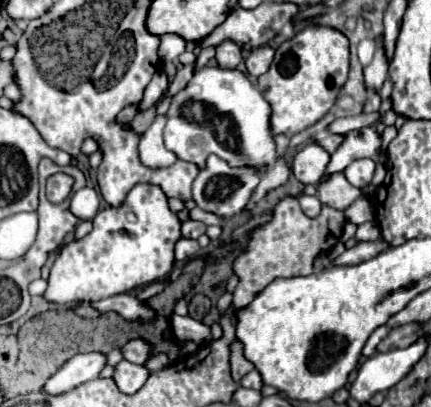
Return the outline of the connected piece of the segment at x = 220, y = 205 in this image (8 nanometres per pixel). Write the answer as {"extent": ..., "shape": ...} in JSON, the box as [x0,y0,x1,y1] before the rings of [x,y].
{"extent":[192,155,262,219],"shape":[[[210,155],[206,159],[206,165],[200,169],[198,177],[194,179],[192,197],[200,209],[228,219],[246,207],[260,179],[262,179],[262,173],[256,167],[232,167],[226,161],[222,161],[220,157]]]}

